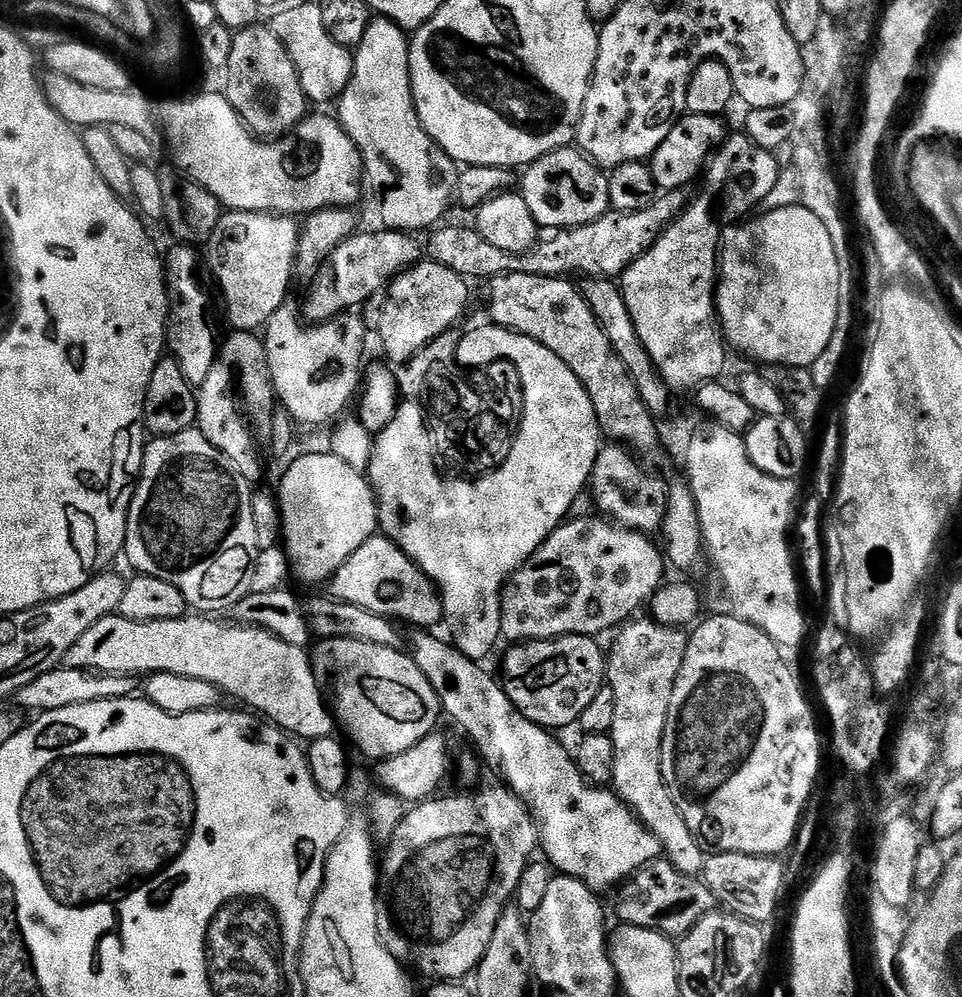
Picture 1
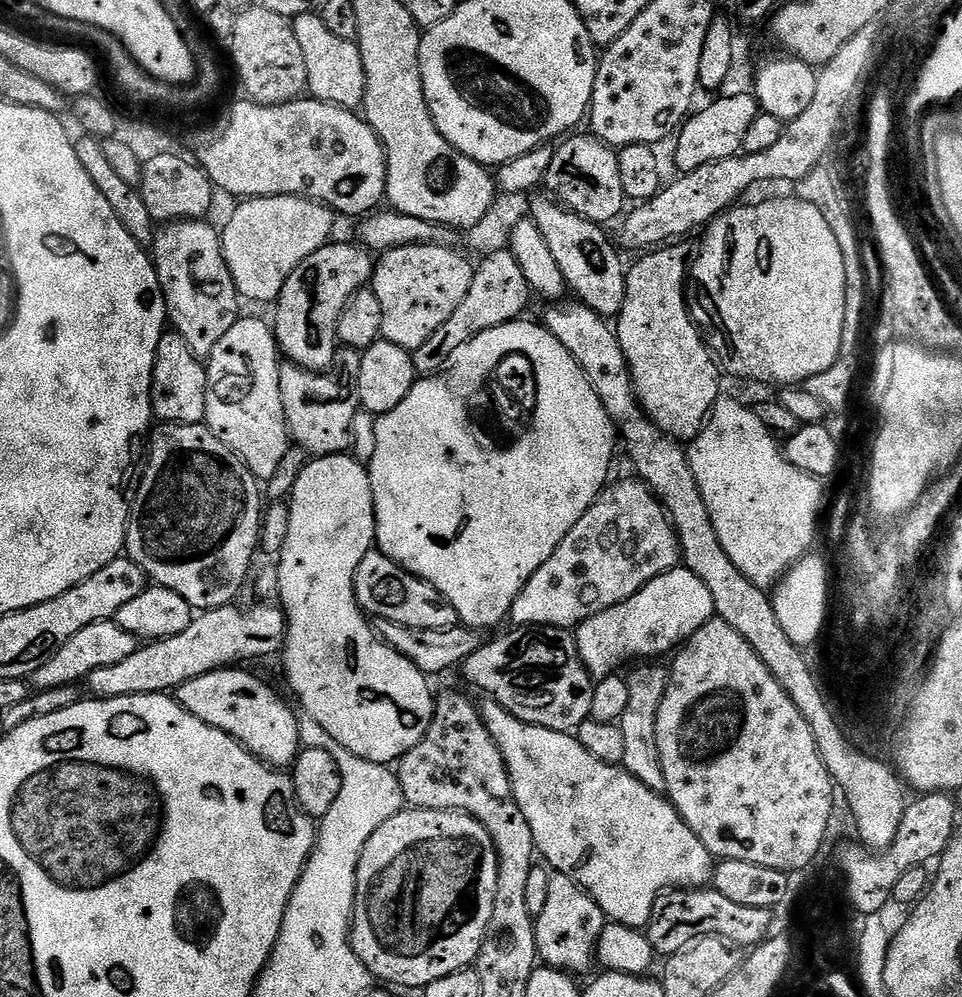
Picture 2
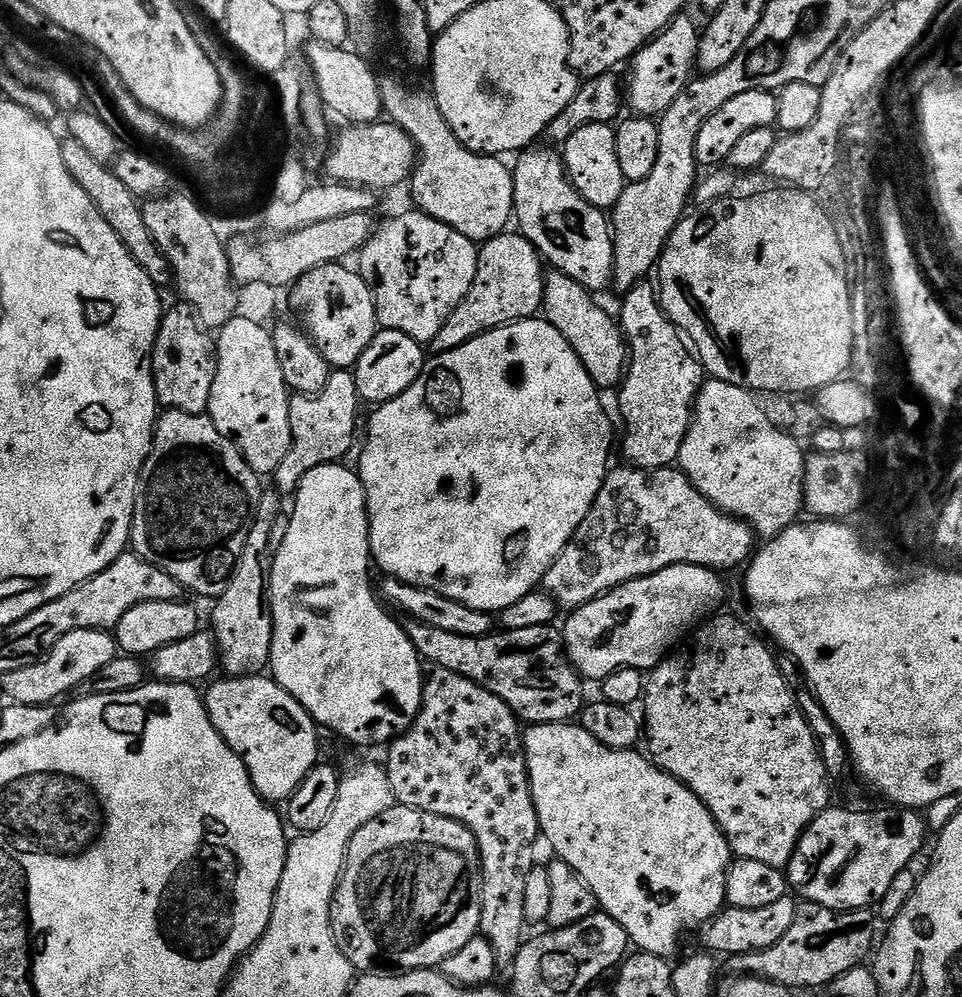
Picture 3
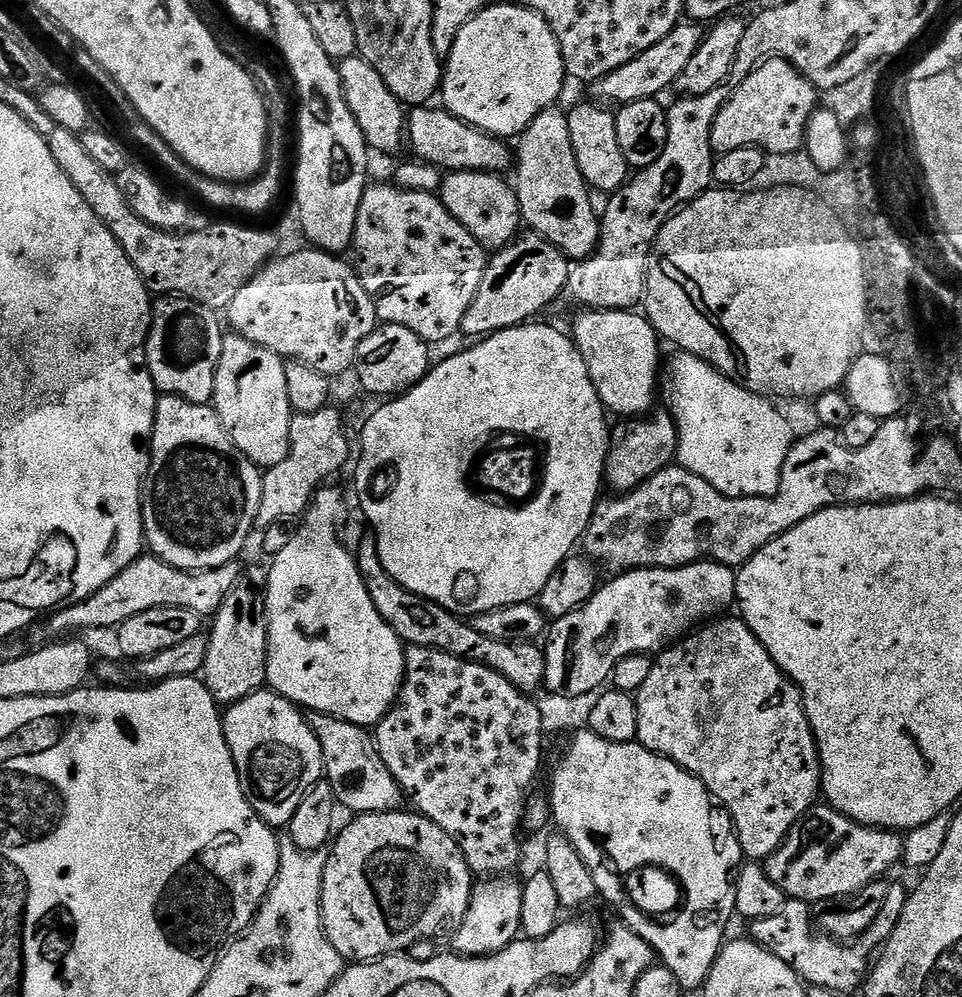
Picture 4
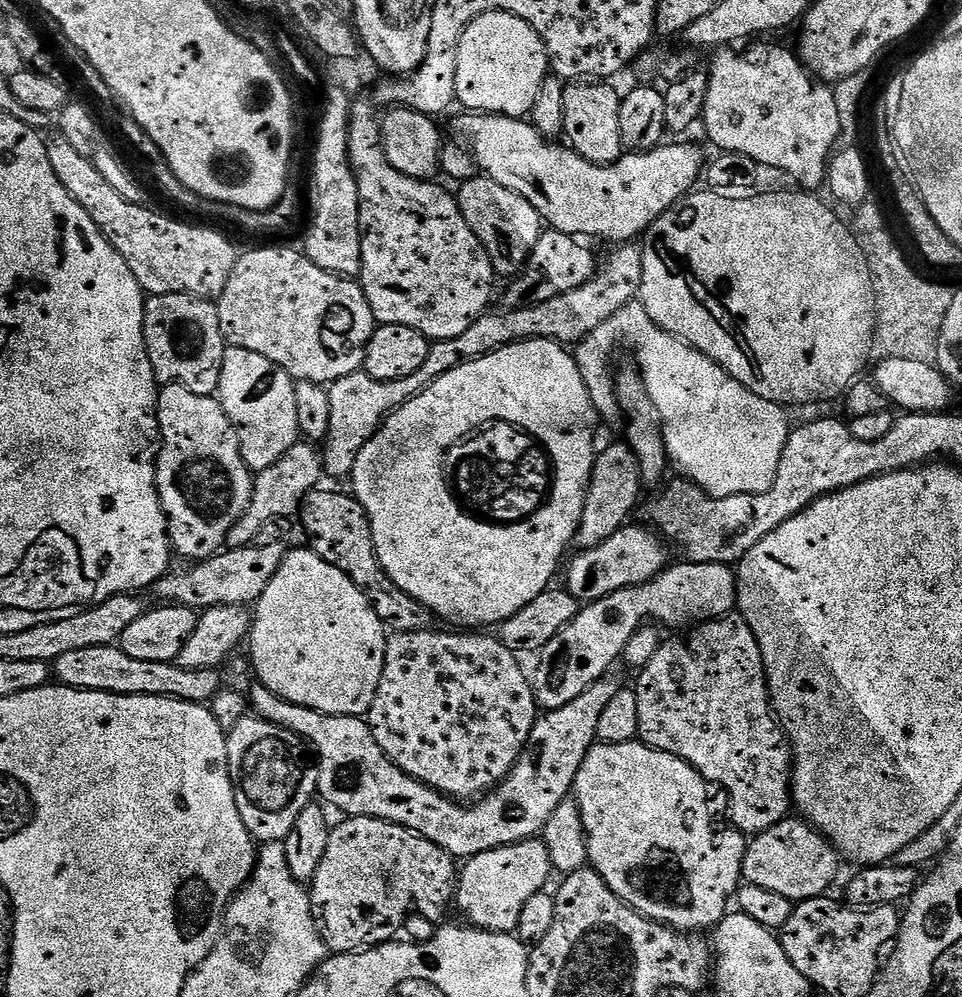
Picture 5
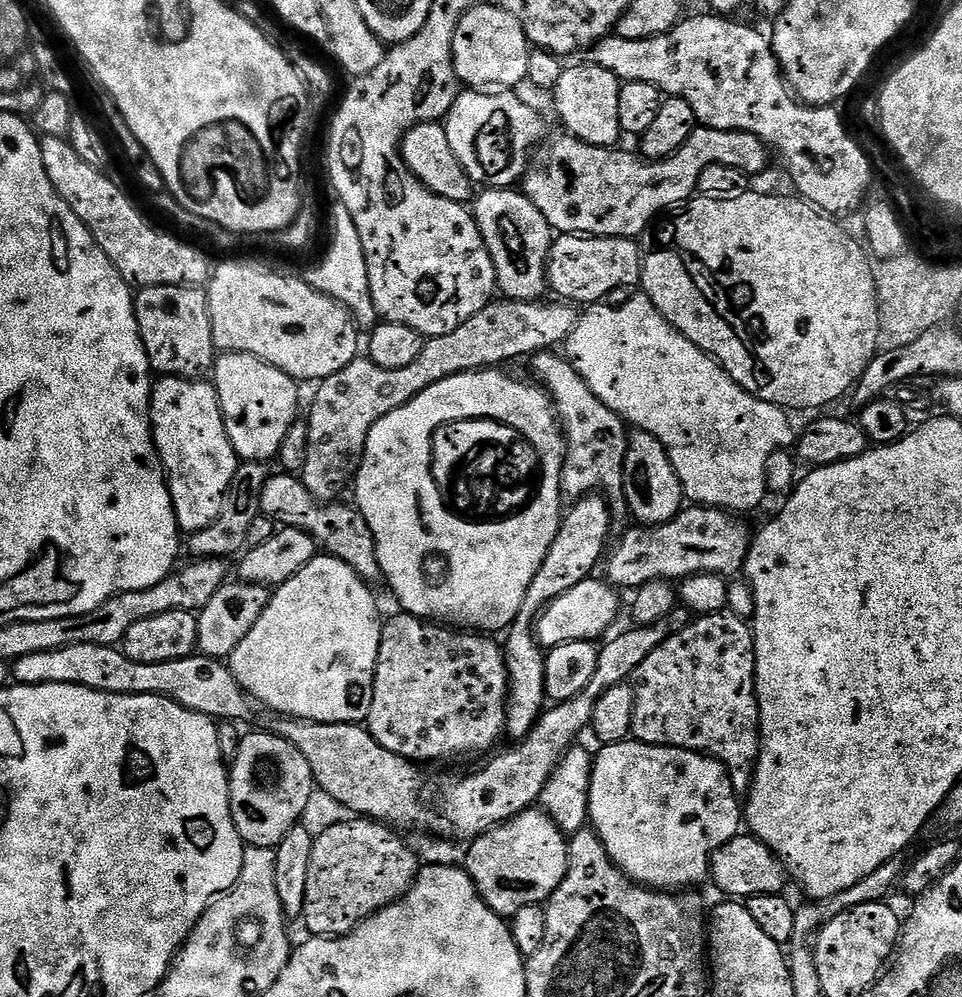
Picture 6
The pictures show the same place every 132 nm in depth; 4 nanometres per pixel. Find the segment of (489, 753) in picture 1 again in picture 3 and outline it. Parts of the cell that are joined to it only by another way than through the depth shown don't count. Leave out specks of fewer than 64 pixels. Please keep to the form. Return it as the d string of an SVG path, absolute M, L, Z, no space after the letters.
M565 722L562 724L534 724L523 729L524 757L528 763L528 777L532 786L532 797L538 814L538 822L543 839L548 840L552 847L552 856L555 859L566 862L570 870L574 870L584 879L586 886L594 894L599 911L605 912L622 930L626 930L629 941L639 951L649 952L655 956L672 958L672 955L680 948L680 939L687 932L703 929L712 923L712 919L722 911L726 904L726 878L728 870L732 867L732 848L728 839L722 834L722 830L716 825L716 820L710 814L710 810L694 795L688 787L678 778L674 778L668 772L664 772L653 764L651 759L643 751L614 750L602 746L594 734L590 734L579 723Z

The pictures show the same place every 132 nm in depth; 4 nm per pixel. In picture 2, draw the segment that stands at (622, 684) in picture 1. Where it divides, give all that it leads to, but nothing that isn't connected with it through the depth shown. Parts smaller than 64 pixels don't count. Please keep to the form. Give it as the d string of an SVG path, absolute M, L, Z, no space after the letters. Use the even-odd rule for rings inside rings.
M644 662L633 667L632 673L627 673L626 679L630 690L630 698L622 718L618 721L622 730L622 739L626 749L622 758L622 767L638 782L645 784L650 790L664 792L664 775L662 762L658 754L658 706L662 706L662 698L666 694L669 669L659 668L659 663ZM636 668L636 669L635 669Z

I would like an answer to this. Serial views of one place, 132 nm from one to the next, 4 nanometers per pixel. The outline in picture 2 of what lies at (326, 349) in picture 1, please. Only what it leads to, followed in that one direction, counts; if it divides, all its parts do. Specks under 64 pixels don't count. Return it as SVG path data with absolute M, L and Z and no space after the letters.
M344 350L327 372L308 372L297 364L285 363L280 369L280 389L284 420L288 423L291 443L302 448L312 458L334 456L349 447L352 423L358 411L356 375L360 369L361 353Z

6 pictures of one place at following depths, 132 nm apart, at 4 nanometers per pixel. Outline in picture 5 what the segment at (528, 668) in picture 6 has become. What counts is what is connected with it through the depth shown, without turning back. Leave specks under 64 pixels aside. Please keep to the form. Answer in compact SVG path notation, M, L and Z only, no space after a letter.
M620 442L620 444L610 445L605 452L603 449L597 455L592 467L592 477L586 494L586 506L582 510L575 543L580 544L581 549L593 548L606 542L610 534L625 527L629 523L628 515L635 510L636 503L640 500L640 491L642 491L642 485L638 458L629 444Z

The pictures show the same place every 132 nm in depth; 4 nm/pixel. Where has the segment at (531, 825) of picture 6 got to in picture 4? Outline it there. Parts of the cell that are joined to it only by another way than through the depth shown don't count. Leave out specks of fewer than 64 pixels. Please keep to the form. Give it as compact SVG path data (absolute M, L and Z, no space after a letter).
M511 875L484 878L472 889L472 904L466 910L466 918L450 937L451 951L458 956L493 956L506 950L521 935L523 883Z

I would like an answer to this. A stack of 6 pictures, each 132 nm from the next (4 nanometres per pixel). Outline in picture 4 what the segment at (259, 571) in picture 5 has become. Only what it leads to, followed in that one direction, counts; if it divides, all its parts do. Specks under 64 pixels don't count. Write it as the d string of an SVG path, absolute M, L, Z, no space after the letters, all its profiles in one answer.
M141 554L118 578L106 582L102 590L90 594L77 604L69 604L49 615L49 637L60 638L65 634L80 634L83 628L109 628L115 630L122 622L143 614L145 610L174 606L182 610L194 610L202 618L211 617L222 606L223 600L242 580L242 568L233 562L226 566L211 568L205 572L187 572L162 562L157 556Z

